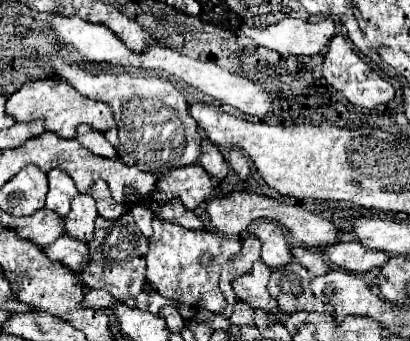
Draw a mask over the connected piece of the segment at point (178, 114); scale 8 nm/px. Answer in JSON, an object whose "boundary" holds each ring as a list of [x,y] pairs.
{"boundary":[[[52,58],[46,66],[54,70],[60,78],[68,80],[76,90],[84,90],[90,98],[100,98],[106,104],[112,106],[116,116],[116,128],[108,130],[104,136],[112,146],[116,146],[116,152],[120,154],[120,160],[126,166],[136,166],[142,172],[152,172],[156,176],[166,174],[172,168],[182,168],[196,164],[200,158],[200,134],[196,120],[188,114],[188,102],[180,90],[176,90],[168,80],[162,80],[158,76],[130,76],[130,74],[90,74],[84,68],[80,68],[74,62],[66,62],[62,58]]]}

